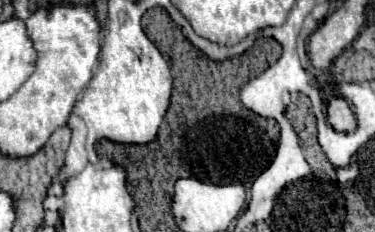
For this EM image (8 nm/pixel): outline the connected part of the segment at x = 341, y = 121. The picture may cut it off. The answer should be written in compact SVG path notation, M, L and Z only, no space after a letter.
M330 98L328 102L328 122L332 124L334 130L340 132L352 132L356 128L356 118L354 112L350 110L348 102L344 98Z

